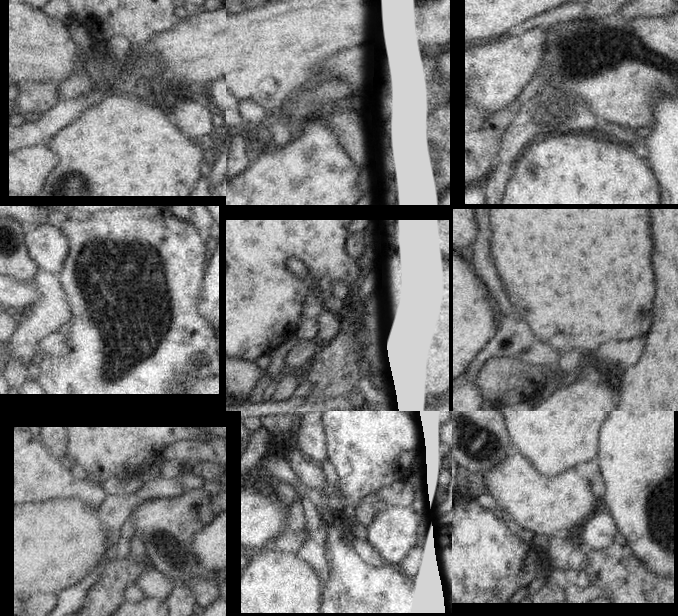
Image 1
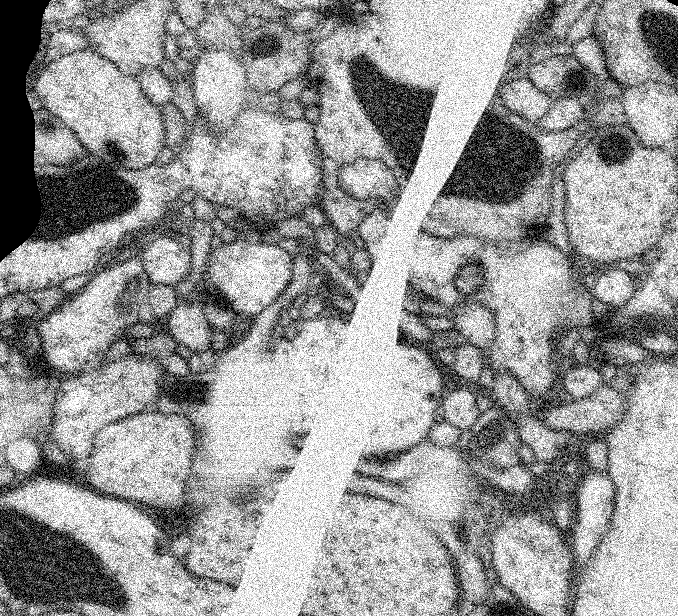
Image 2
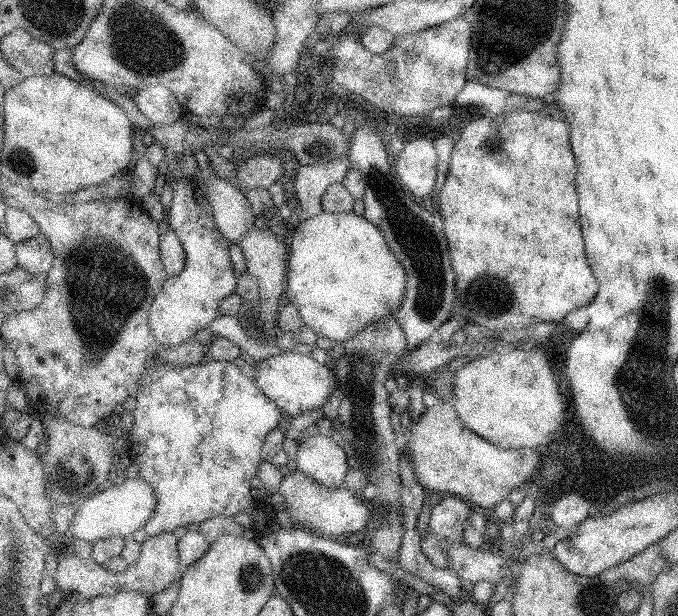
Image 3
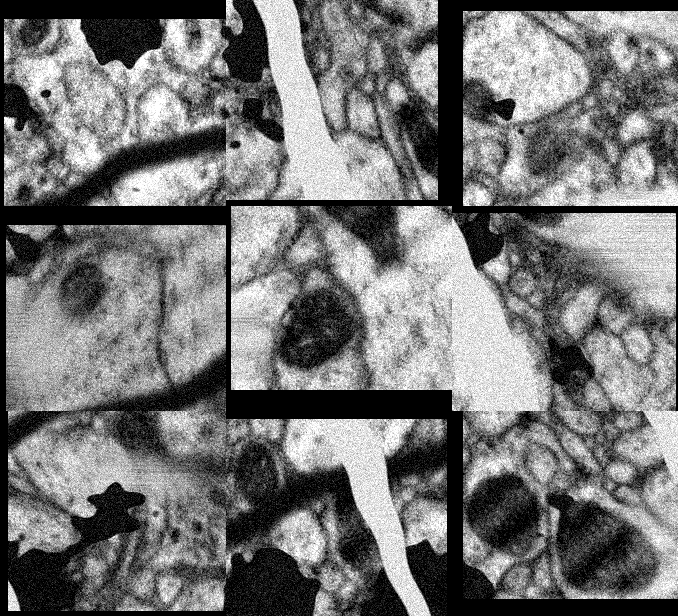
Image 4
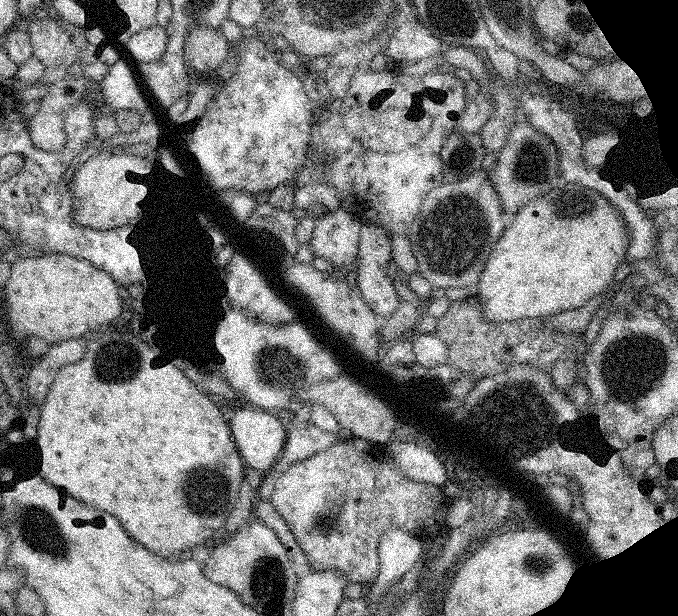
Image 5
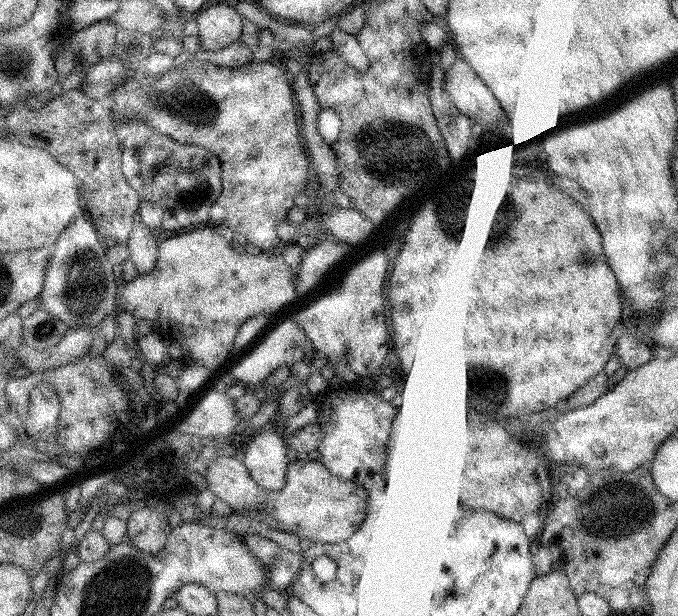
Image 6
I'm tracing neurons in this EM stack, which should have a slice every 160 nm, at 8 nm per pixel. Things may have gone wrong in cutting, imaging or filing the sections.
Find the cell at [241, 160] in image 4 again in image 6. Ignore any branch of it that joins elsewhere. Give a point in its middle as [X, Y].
[199, 288]

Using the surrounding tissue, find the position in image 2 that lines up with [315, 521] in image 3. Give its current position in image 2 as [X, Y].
[138, 226]

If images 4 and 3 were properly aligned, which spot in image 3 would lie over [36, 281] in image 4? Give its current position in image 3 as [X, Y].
[445, 148]

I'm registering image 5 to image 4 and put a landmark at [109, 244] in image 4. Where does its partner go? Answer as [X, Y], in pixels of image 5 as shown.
[220, 540]

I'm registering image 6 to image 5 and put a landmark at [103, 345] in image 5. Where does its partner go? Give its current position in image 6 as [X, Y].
[494, 396]

